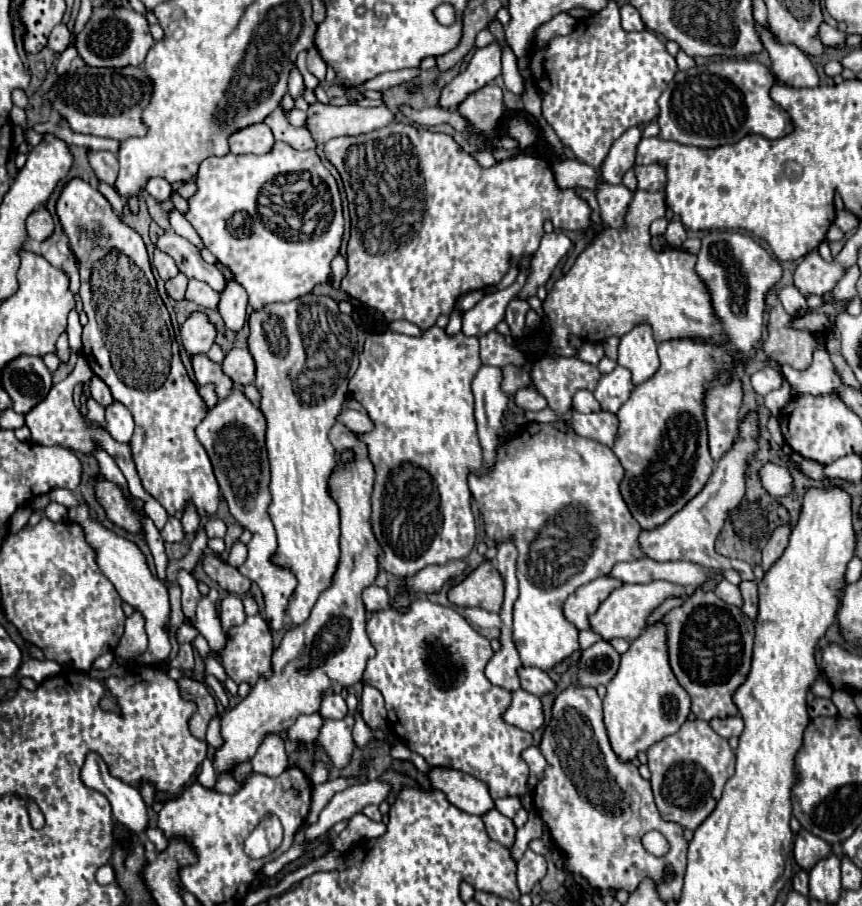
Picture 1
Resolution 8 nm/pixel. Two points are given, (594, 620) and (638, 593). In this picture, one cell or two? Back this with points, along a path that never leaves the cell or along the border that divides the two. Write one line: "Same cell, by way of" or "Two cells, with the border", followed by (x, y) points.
Same cell, by way of (623, 592), (636, 592)

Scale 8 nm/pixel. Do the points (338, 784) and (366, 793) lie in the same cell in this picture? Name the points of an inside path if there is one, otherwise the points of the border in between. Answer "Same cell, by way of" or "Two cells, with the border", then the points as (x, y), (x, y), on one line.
Two cells, with the border (308, 825), (316, 824), (319, 821), (323, 808), (331, 801), (335, 794), (346, 790), (357, 781)

